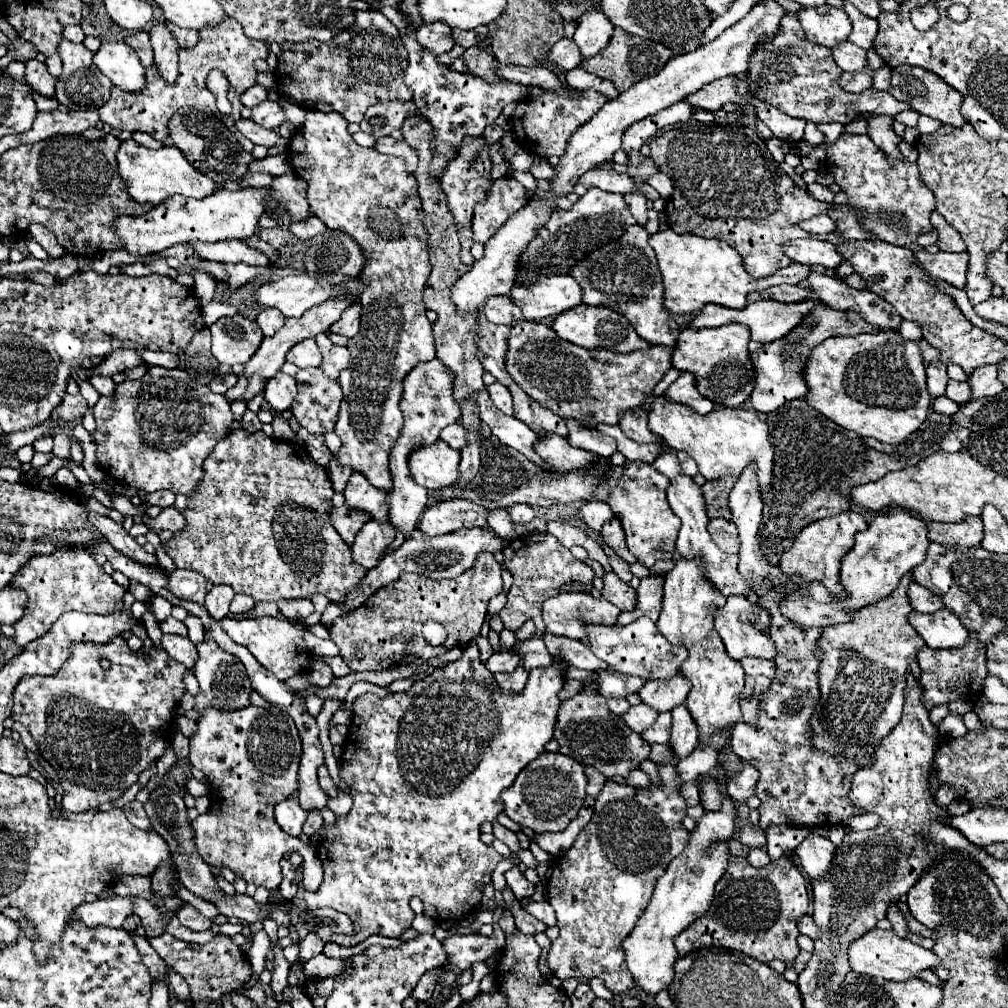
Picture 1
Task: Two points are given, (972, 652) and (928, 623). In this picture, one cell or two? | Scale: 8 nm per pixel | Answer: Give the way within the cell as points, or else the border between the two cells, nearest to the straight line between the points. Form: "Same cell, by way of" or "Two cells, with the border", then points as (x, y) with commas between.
Two cells, with the border (927, 645), (930, 648), (934, 648), (934, 650), (947, 650), (959, 648), (963, 645), (966, 645), (966, 642), (969, 638), (969, 633)

